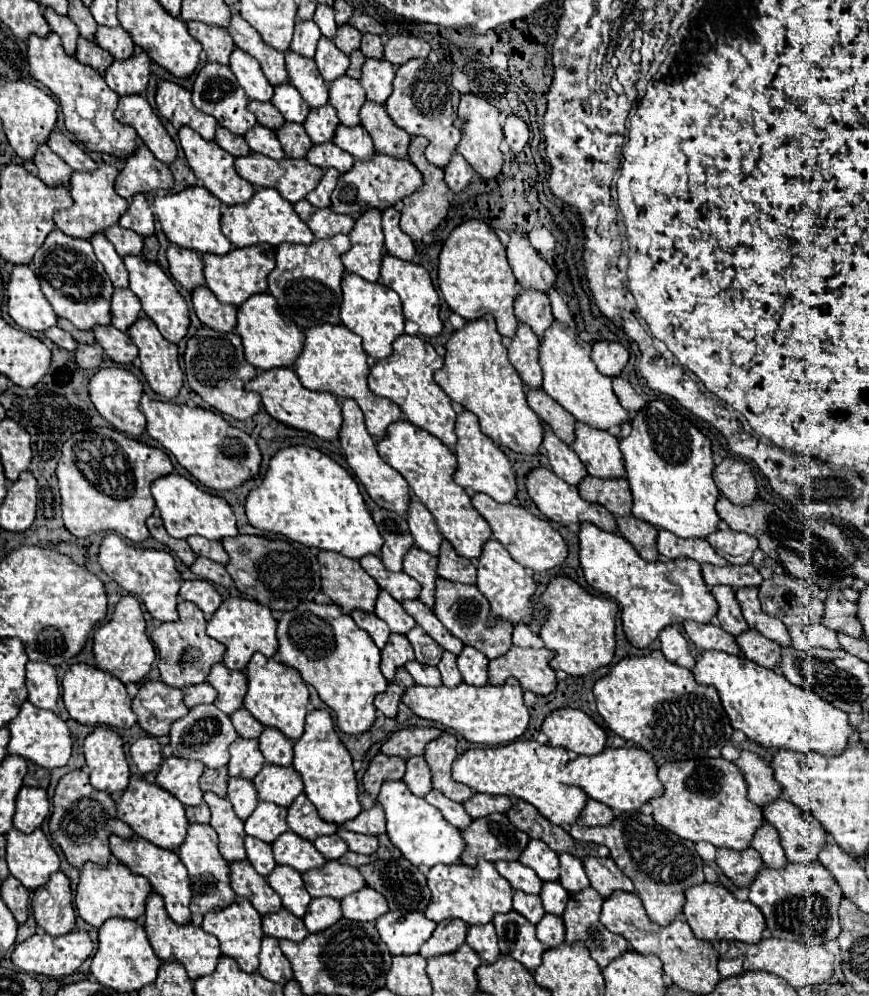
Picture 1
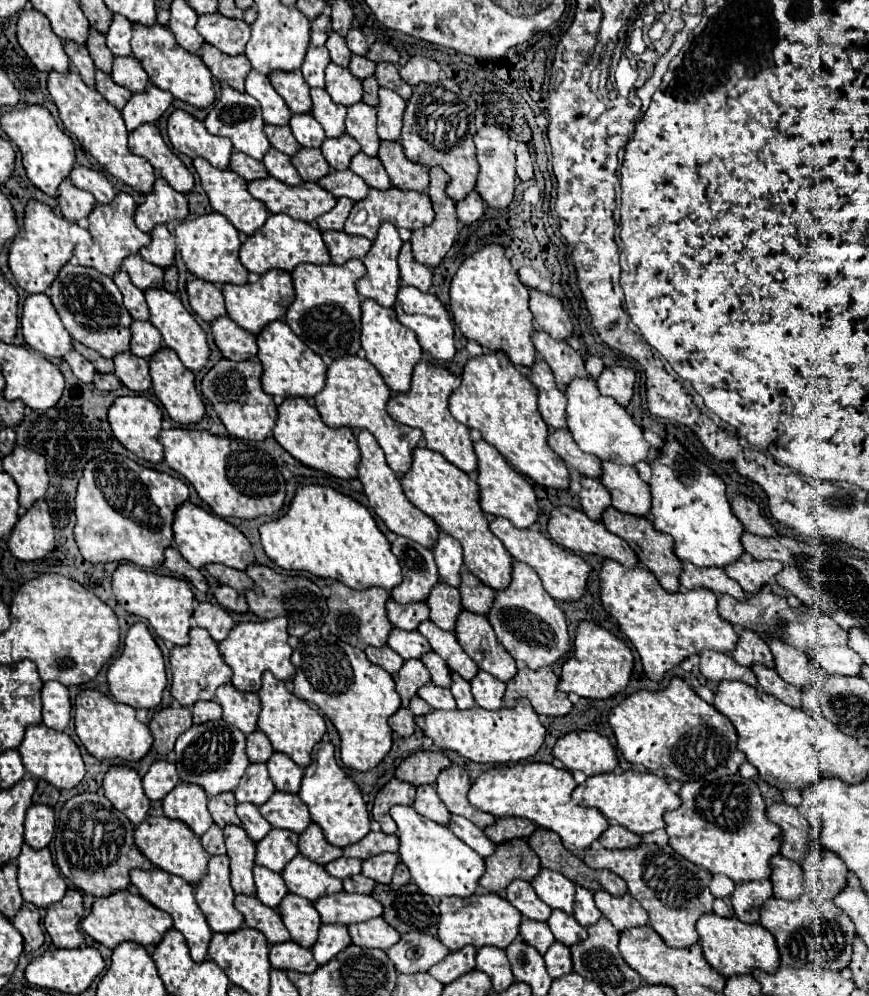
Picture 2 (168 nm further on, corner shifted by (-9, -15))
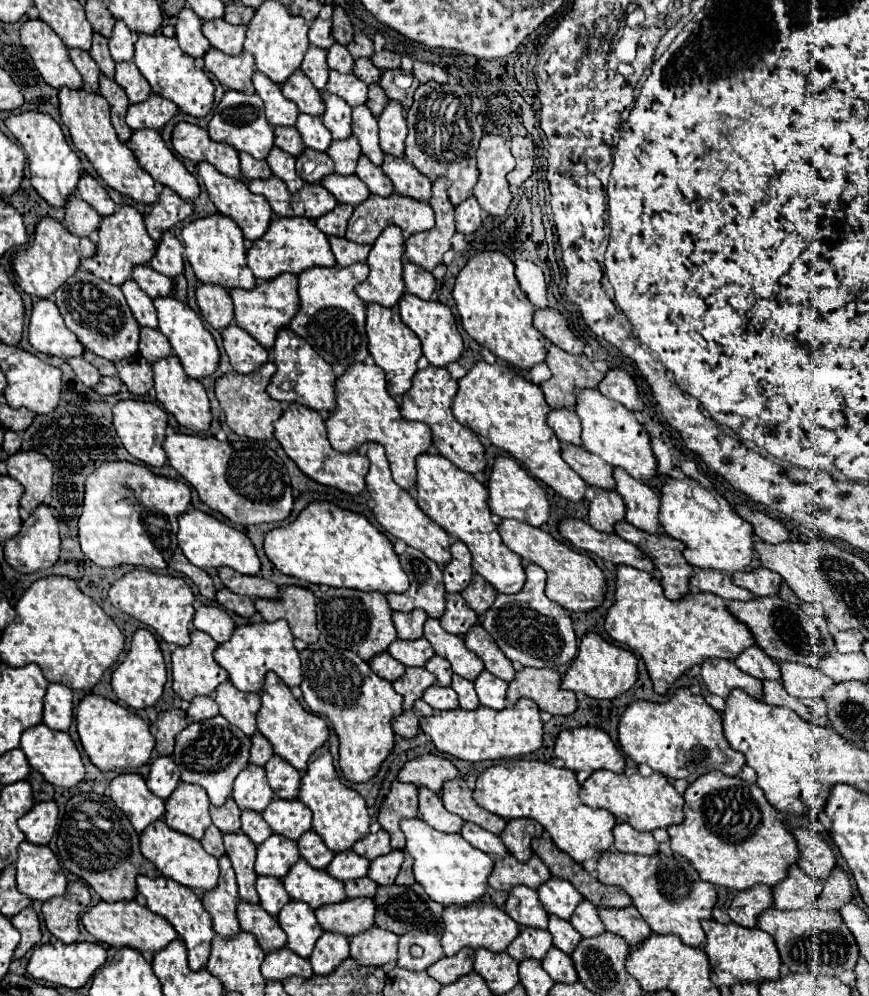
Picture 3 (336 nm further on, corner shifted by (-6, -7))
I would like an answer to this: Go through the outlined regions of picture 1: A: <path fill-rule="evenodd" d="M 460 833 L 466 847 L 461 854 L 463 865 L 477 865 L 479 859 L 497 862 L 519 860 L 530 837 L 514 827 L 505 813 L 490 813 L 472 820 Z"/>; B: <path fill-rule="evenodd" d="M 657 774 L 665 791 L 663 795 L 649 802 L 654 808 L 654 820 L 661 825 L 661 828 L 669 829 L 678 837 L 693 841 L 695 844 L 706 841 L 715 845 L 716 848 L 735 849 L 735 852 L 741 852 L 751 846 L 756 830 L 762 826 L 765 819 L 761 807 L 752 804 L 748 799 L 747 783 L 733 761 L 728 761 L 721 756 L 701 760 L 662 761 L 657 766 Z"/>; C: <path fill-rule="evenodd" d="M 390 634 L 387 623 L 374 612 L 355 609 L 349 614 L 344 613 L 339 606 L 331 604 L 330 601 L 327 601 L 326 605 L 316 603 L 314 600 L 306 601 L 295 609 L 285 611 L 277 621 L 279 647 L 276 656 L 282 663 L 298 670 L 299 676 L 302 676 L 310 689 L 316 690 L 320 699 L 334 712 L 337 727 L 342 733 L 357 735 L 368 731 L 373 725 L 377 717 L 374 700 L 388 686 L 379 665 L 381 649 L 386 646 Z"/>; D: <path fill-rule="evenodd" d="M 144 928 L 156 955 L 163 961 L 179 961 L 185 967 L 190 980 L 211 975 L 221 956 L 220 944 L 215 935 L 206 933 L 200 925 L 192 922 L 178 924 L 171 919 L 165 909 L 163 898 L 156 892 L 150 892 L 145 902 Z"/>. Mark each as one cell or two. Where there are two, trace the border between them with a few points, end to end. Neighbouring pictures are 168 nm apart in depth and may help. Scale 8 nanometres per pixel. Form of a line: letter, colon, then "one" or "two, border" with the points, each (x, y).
A: one
B: one
C: two, border (351, 614), (350, 616), (354, 622), (369, 635), (380, 649)
D: one

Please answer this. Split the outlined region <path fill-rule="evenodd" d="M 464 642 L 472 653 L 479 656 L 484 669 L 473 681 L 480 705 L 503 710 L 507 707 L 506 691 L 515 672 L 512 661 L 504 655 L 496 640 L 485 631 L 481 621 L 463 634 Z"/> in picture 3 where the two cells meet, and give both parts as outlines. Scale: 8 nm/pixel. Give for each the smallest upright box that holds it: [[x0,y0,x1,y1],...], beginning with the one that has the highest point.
[[463,621,517,683],[473,669,509,710]]

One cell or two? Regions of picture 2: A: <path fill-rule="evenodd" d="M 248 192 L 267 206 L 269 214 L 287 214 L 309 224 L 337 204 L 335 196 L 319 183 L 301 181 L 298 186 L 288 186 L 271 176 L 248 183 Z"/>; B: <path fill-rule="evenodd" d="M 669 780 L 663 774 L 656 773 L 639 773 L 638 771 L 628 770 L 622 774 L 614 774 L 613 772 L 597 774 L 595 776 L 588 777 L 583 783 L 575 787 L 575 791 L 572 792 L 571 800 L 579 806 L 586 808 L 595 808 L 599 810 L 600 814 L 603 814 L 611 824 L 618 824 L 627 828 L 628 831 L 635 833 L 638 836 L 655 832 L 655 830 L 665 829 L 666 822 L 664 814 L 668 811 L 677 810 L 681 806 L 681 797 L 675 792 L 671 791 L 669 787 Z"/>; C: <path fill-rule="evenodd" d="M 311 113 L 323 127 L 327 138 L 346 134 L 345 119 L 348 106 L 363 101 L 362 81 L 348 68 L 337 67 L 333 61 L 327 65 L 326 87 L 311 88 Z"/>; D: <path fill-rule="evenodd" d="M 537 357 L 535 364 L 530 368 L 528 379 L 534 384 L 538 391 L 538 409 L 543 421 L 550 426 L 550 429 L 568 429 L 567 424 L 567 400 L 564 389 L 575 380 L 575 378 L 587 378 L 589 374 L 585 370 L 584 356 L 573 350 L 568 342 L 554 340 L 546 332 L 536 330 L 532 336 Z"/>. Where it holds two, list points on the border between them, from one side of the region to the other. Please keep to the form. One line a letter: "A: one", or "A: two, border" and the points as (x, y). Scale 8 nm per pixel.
A: one
B: one
C: two, border (323, 89), (337, 103), (342, 103), (347, 107)
D: two, border (537, 356), (548, 365), (552, 371), (554, 381), (563, 389)

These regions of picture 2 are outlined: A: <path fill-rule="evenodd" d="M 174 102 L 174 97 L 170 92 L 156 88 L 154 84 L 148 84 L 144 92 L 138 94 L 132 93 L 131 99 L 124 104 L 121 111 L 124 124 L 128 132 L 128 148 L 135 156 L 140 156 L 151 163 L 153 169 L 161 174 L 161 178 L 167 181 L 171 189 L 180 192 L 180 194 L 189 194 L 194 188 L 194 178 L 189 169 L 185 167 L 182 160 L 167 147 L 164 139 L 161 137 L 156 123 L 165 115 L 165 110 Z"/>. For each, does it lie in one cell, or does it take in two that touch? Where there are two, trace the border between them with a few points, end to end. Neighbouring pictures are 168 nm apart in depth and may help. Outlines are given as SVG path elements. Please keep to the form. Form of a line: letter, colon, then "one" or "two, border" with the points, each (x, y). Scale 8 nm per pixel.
A: two, border (155, 125), (152, 123), (142, 123), (128, 133)

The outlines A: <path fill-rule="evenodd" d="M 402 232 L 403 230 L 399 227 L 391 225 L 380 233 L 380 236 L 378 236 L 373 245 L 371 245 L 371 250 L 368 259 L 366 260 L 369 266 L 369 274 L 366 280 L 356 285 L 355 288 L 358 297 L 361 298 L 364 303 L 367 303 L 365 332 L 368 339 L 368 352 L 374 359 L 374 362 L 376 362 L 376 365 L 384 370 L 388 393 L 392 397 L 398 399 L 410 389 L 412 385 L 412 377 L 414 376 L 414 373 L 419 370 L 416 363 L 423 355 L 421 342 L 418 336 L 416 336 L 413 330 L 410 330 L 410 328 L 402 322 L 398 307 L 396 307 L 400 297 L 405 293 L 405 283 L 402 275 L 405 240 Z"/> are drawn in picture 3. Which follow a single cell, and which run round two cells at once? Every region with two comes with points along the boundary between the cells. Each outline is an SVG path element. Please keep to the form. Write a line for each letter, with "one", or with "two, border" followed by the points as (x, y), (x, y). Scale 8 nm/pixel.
A: two, border (367, 303), (374, 301), (385, 306), (395, 306)

